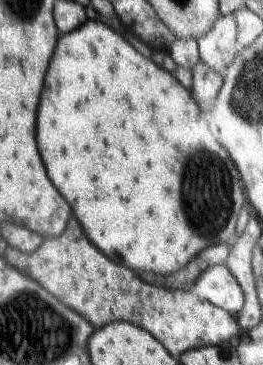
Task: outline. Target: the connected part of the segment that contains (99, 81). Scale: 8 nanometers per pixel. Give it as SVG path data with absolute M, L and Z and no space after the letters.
M86 20L76 30L66 34L58 33L56 42L56 52L50 60L50 68L46 74L44 82L44 92L40 98L40 108L38 108L38 122L36 122L36 140L38 148L44 160L44 166L48 170L48 176L52 178L52 184L60 188L60 194L70 202L73 214L80 220L82 228L86 230L88 240L104 252L104 256L110 262L127 266L133 271L145 275L147 273L167 274L178 273L184 269L204 246L216 244L216 242L228 242L236 232L236 222L238 214L244 204L244 184L240 180L240 174L232 162L232 158L226 154L226 150L216 142L217 129L212 126L211 121L201 114L200 109L196 109L196 102L192 100L192 90L184 90L180 86L175 75L162 70L156 62L150 58L144 58L138 54L123 36L115 30L106 26L102 21Z

